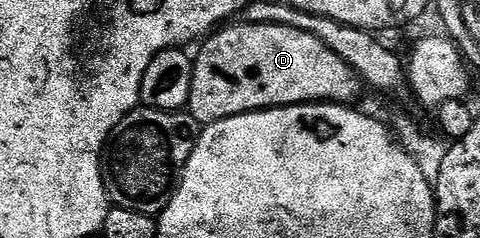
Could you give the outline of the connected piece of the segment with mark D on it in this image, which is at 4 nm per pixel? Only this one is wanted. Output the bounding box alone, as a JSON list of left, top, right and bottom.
[189,23,361,127]

